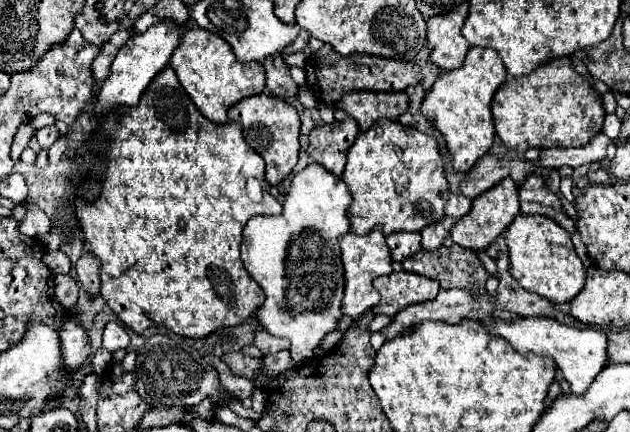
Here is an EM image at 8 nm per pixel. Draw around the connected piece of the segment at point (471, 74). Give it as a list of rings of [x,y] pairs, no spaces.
[[[471,47],[463,67],[441,73],[421,103],[421,113],[443,133],[447,149],[453,155],[453,167],[461,173],[467,173],[493,145],[495,127],[491,117],[491,99],[505,79],[507,71],[497,51],[489,47]]]

